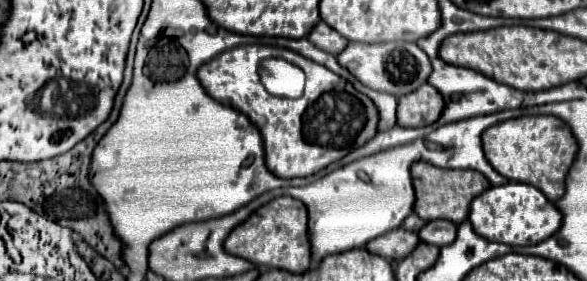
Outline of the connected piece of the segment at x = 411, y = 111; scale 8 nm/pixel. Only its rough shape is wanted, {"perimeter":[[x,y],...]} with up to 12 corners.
{"perimeter":[[423,83],[399,97],[397,125],[423,127],[441,117],[443,97]]}

